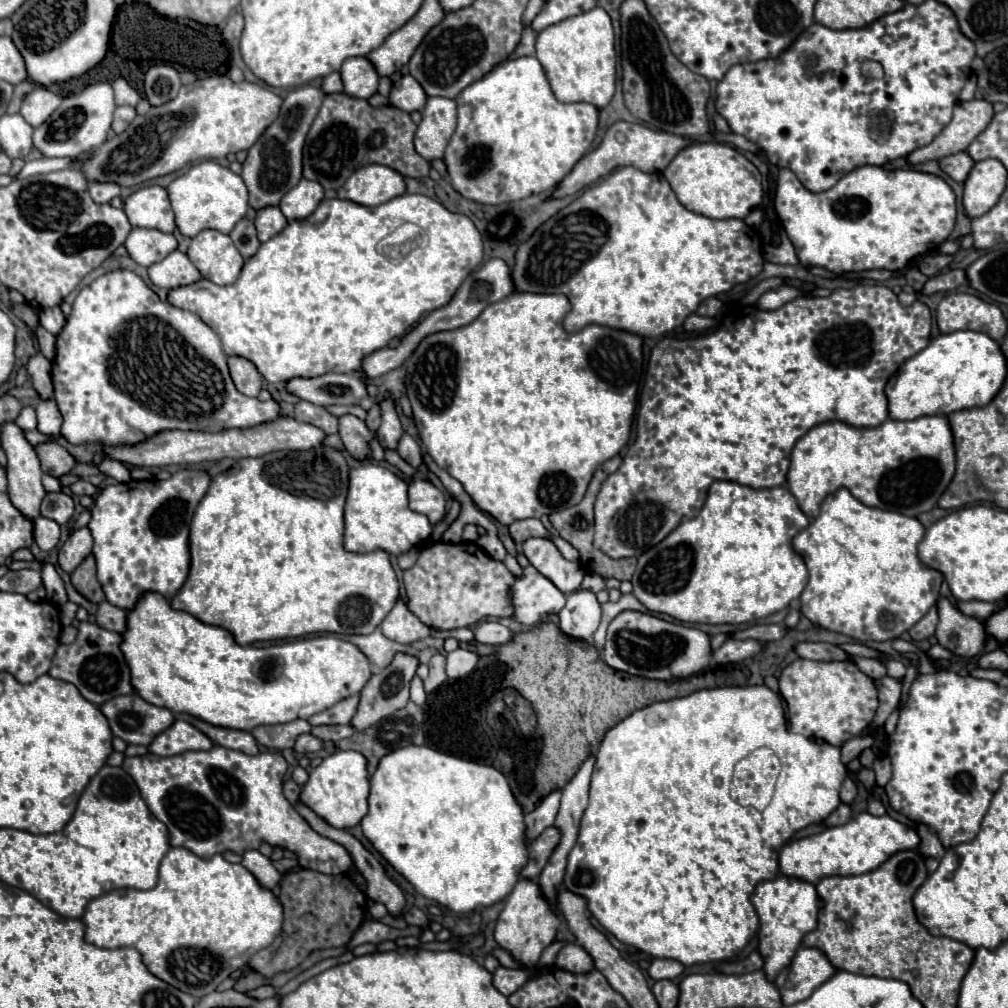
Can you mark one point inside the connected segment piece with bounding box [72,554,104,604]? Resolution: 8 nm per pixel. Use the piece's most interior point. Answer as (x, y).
(84, 579)

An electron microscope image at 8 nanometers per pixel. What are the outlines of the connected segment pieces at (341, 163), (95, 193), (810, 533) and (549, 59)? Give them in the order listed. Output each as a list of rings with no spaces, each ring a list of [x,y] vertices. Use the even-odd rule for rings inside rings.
[[[328,94],[314,118],[304,146],[304,178],[316,180],[326,190],[338,190],[344,180],[364,164],[384,164],[404,178],[426,178],[430,162],[414,150],[416,124],[408,112],[394,106],[374,108],[348,94]]]
[[[90,182],[88,192],[96,204],[108,204],[112,198],[120,196],[120,186],[118,184],[100,184],[100,182]]]
[[[848,488],[828,494],[820,506],[820,514],[812,524],[794,536],[794,550],[804,558],[810,580],[800,596],[800,612],[814,624],[850,636],[856,642],[887,641],[910,630],[932,604],[936,604],[942,586],[942,572],[928,568],[918,558],[918,542],[926,528],[918,518],[904,516],[882,508],[870,508],[856,500]]]
[[[596,6],[586,14],[566,18],[548,26],[536,36],[536,58],[560,102],[590,102],[604,108],[616,90],[616,52],[614,30],[604,8]]]

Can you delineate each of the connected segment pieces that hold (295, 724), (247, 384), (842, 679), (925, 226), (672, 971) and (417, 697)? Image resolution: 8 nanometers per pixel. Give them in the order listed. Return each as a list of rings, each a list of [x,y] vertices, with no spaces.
[[[292,720],[276,726],[258,726],[252,730],[252,736],[258,740],[258,744],[270,750],[286,750],[294,746],[300,734],[310,732],[310,728],[312,726],[306,720]]]
[[[228,356],[228,366],[236,388],[246,396],[258,396],[262,388],[262,376],[256,366],[240,356]]]
[[[798,658],[782,670],[780,694],[788,704],[790,730],[808,738],[826,740],[832,746],[842,746],[846,740],[864,734],[878,708],[874,680],[862,674],[856,664],[844,662],[824,664]]]
[[[880,166],[854,168],[844,174],[836,186],[820,194],[806,190],[792,170],[782,168],[778,174],[774,206],[794,244],[798,262],[802,266],[820,266],[836,274],[874,268],[902,270],[916,256],[936,250],[956,224],[956,196],[944,178],[916,170],[884,170]]]
[[[662,958],[662,960],[654,960],[648,968],[648,974],[652,980],[674,980],[678,978],[682,972],[686,970],[684,964],[680,964],[678,960],[668,960],[668,958]]]
[[[414,676],[414,680],[412,680],[410,700],[412,700],[416,706],[424,706],[424,702],[426,702],[426,694],[424,694],[424,688],[422,688],[422,680],[420,680],[418,676]]]

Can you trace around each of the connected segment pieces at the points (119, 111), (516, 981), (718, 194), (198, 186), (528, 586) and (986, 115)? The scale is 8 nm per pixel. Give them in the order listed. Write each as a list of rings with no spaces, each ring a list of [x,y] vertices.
[[[118,106],[114,112],[114,122],[112,122],[112,130],[116,134],[124,132],[128,128],[128,124],[136,118],[136,108],[132,106]]]
[[[498,968],[492,976],[494,976],[494,986],[504,994],[510,996],[512,992],[516,992],[526,980],[528,976],[532,976],[534,970],[508,970],[508,968]]]
[[[698,142],[680,150],[664,170],[664,178],[688,210],[708,218],[746,218],[763,199],[758,168],[736,148],[720,142]]]
[[[214,160],[194,164],[186,174],[178,176],[168,186],[168,196],[176,214],[178,230],[190,238],[206,228],[228,234],[246,216],[248,210],[248,192],[242,176],[234,174],[230,168],[220,166]]]
[[[528,564],[522,568],[522,576],[512,584],[512,604],[514,618],[520,624],[534,626],[544,622],[550,614],[558,614],[566,604],[566,596]]]
[[[970,100],[958,102],[954,108],[952,122],[928,144],[916,148],[910,156],[910,164],[920,164],[928,160],[940,160],[944,156],[962,152],[970,142],[990,124],[994,118],[994,106],[988,100]]]

